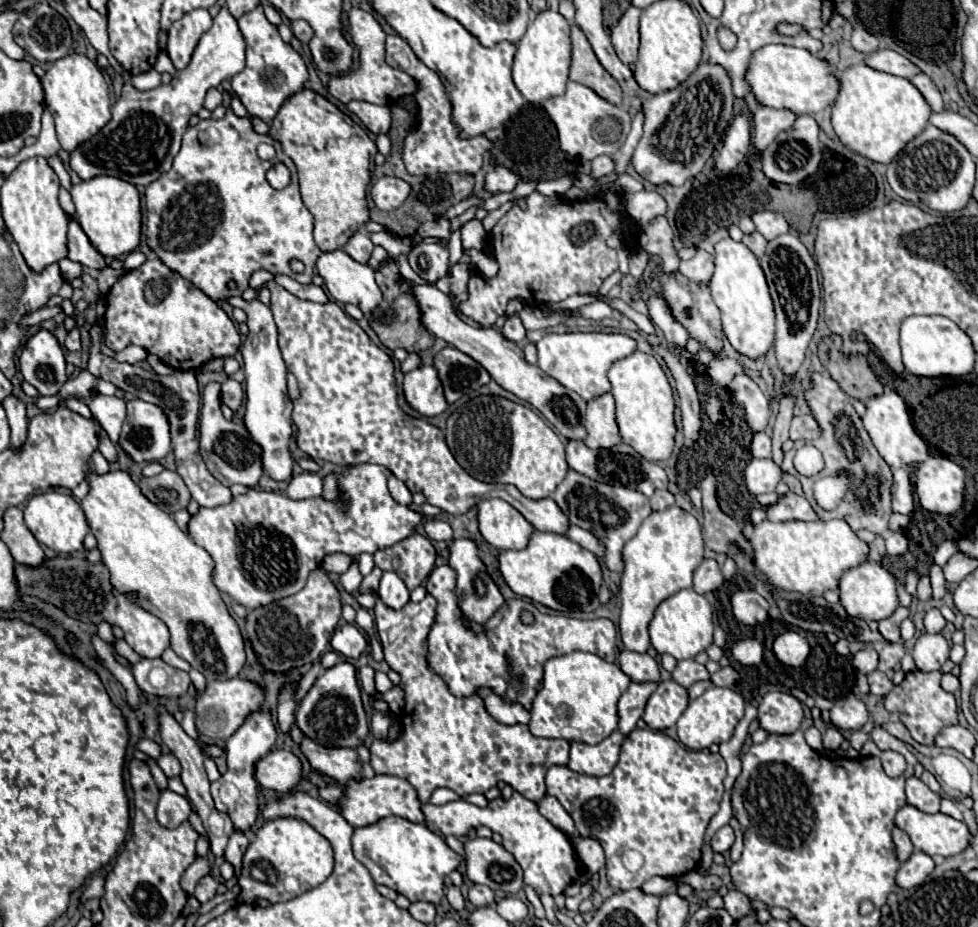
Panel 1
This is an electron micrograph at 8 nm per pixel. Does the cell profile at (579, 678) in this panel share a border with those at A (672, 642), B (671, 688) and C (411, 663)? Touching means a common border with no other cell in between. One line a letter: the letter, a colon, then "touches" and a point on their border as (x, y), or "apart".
A: apart
B: apart
C: touches (545, 737)

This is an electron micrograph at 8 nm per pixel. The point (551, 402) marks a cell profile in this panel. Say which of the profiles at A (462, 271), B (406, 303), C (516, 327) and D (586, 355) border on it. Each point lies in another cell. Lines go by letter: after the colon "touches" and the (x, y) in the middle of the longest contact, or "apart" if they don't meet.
A: touches (441, 290)
B: touches (419, 311)
C: touches (506, 337)
D: touches (561, 383)

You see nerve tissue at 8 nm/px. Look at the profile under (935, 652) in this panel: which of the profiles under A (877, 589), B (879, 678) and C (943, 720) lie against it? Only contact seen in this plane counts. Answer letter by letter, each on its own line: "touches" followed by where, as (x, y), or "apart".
A: apart
B: apart
C: touches (928, 671)

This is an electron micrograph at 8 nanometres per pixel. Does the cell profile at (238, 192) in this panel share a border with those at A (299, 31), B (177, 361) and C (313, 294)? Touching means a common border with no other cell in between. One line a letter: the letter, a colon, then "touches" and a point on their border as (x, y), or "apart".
A: apart
B: touches (186, 279)
C: touches (293, 278)

